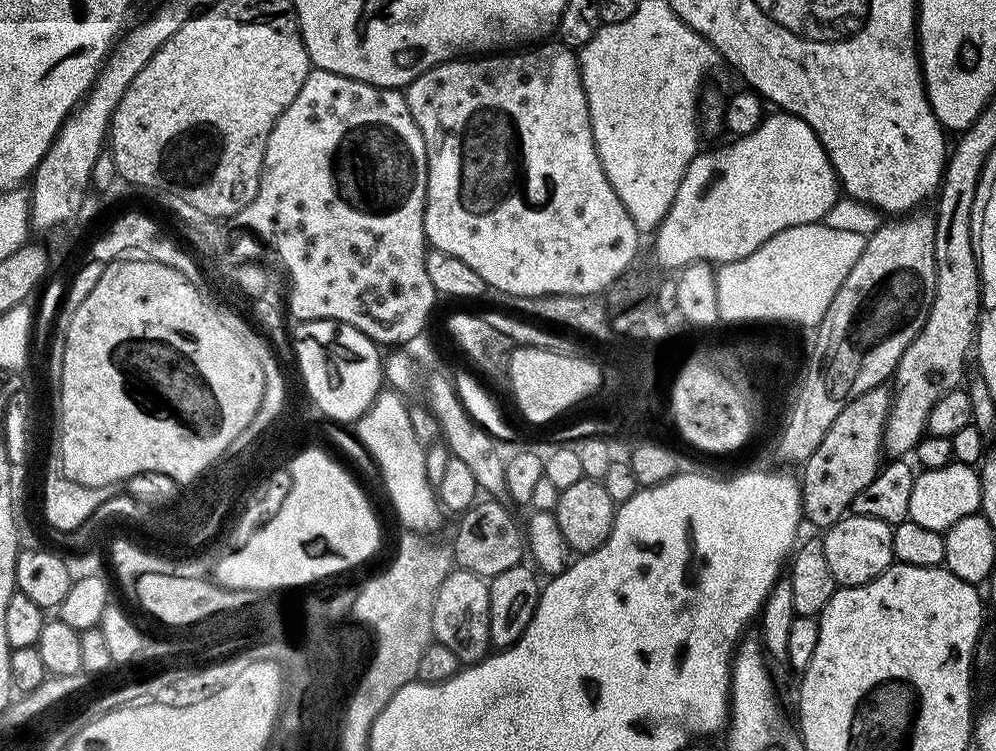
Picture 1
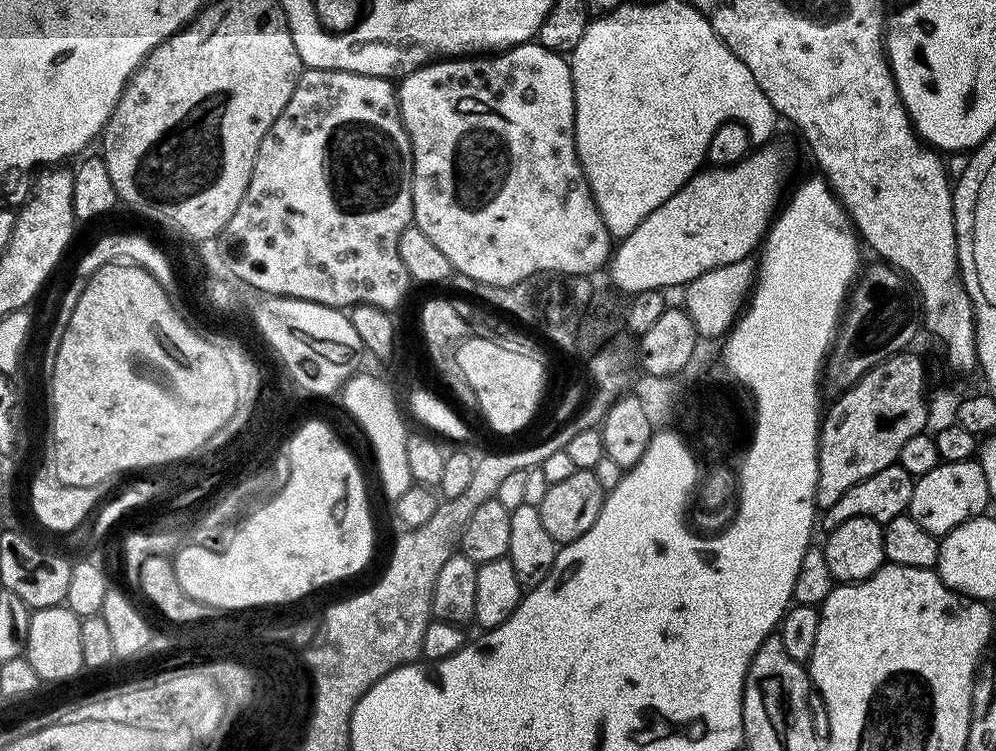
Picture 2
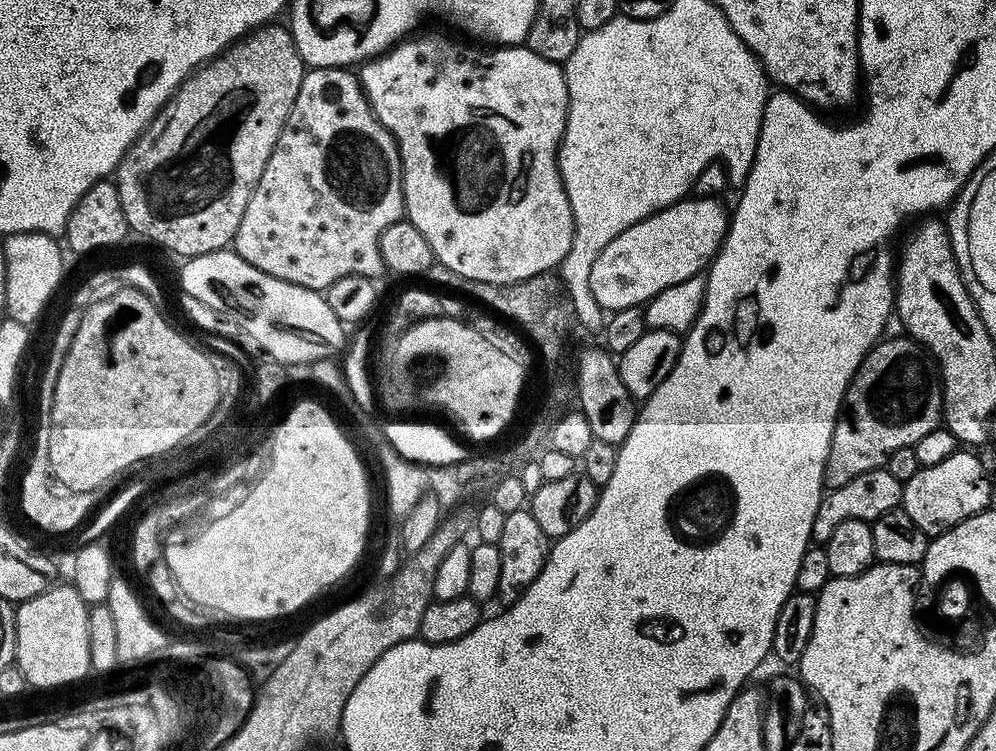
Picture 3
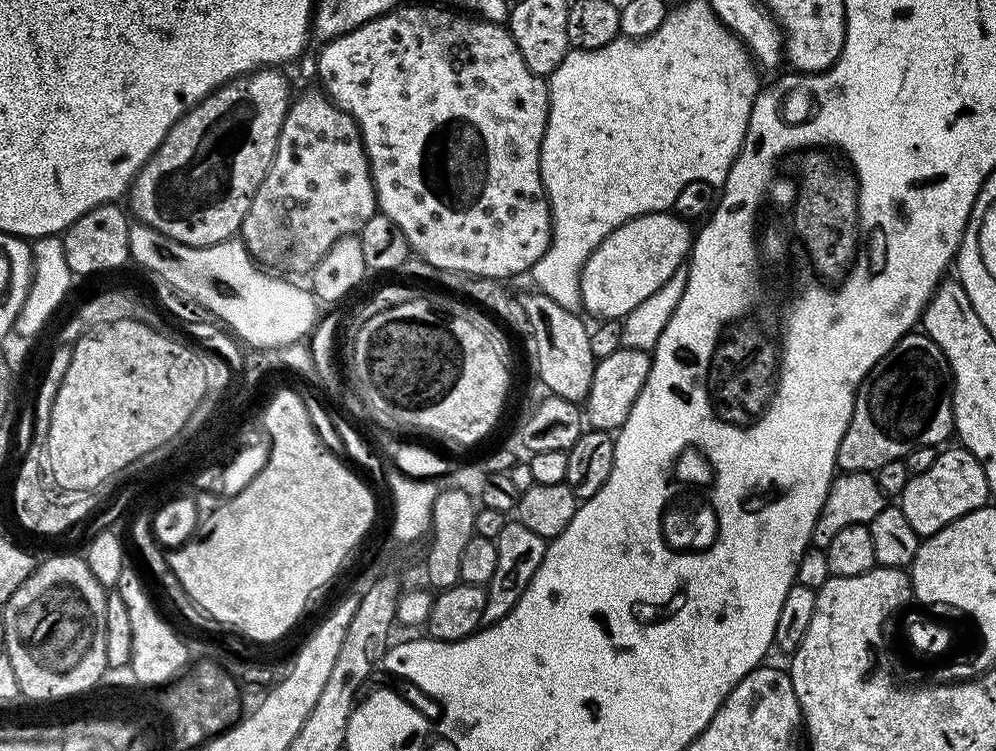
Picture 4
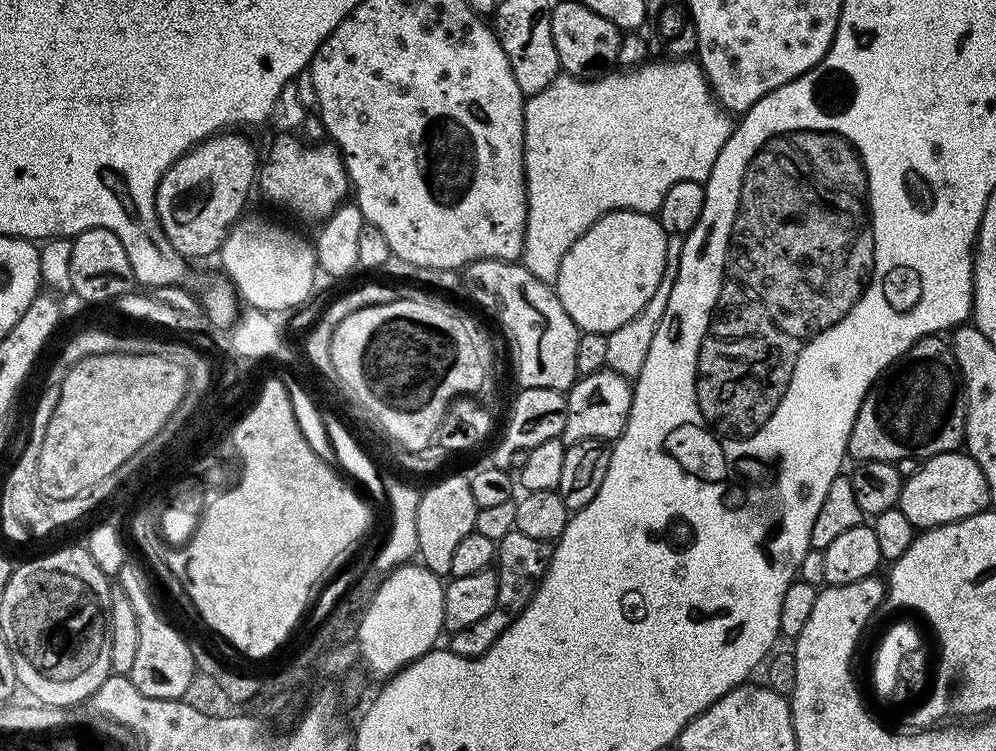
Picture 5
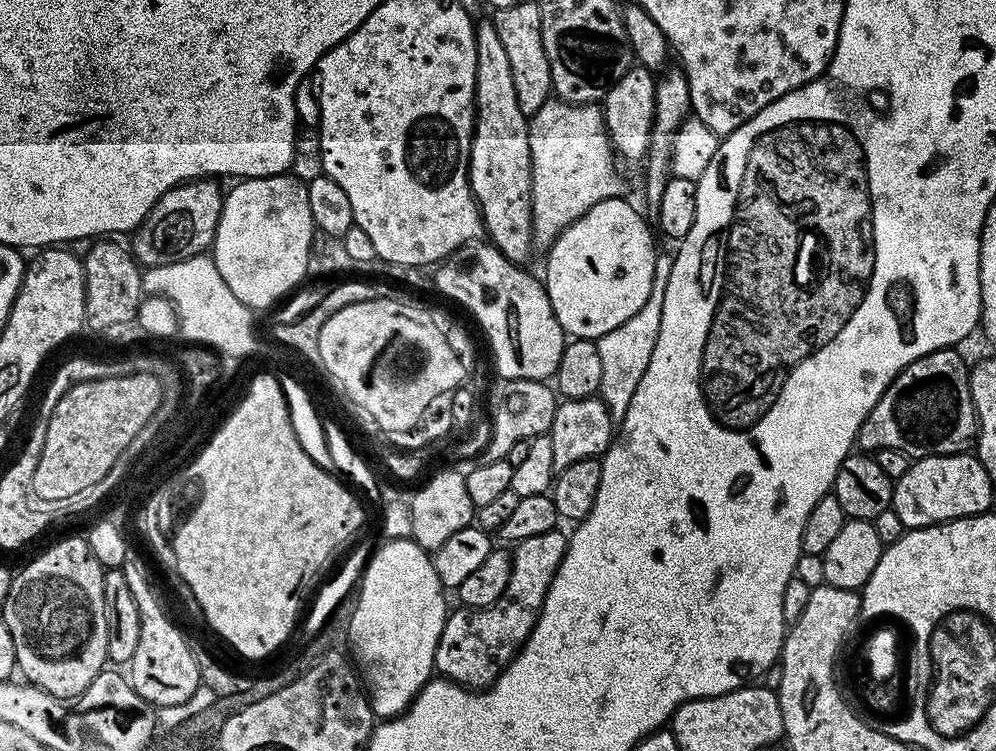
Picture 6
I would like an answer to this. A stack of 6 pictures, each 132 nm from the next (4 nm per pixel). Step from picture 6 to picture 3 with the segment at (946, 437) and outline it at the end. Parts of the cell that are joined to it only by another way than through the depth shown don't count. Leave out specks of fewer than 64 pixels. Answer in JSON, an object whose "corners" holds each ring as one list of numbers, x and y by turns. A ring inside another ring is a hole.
{"corners":[[907,334,899,335,893,340,884,338,877,342,864,355,864,360,848,383,824,467,824,483,828,488,846,486,846,482,850,482,850,478,858,478,858,474,885,467,894,450,914,446,918,438,923,438,925,434,930,434,930,430,941,427,944,386,940,383,940,368,936,365,935,358,918,341]]}

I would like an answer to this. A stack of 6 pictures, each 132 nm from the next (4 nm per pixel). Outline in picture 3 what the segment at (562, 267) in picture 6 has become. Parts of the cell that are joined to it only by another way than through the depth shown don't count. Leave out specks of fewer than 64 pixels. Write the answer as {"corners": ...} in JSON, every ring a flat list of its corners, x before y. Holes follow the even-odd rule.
{"corners":[[711,196,685,198,630,226,630,230,622,230,622,234,618,234,618,238,614,238,614,242,610,242,606,250,602,250,602,254,598,254,594,270,590,270,590,290,600,303,601,309,615,310,647,305,655,301,662,290,675,284,686,284,692,277,701,275,712,263,716,251,722,246,724,236,728,233,730,212,727,207,724,209,720,202]]}

